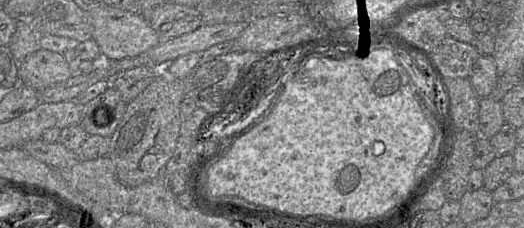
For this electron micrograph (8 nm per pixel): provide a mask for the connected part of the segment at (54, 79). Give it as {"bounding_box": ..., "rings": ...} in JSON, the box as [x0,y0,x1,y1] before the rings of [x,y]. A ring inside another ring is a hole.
{"bounding_box":[18,47,71,90],"rings":[[[40,47],[18,63],[19,83],[35,90],[43,90],[64,82],[71,76],[63,54]]]}

